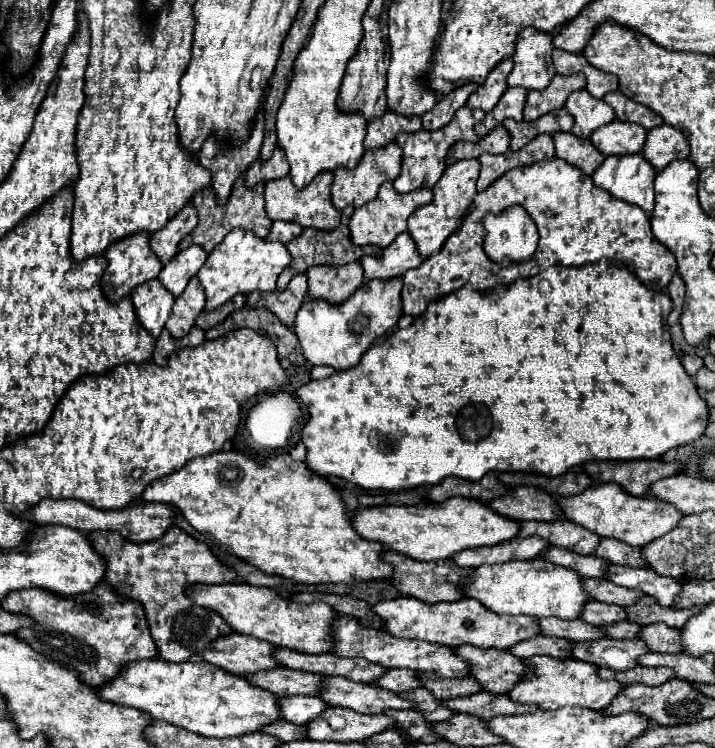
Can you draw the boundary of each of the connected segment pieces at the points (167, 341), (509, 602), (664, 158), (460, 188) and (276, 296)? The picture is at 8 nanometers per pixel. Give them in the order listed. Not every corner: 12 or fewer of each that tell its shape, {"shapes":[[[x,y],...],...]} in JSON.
{"shapes":[[[164,329],[156,339],[152,361],[166,365],[176,351],[176,341]],[[544,559],[480,565],[466,597],[500,615],[580,619],[580,575]],[[670,125],[648,131],[642,155],[656,171],[688,159],[690,143]],[[480,161],[450,165],[408,219],[420,257],[436,255],[474,199]],[[300,273],[284,291],[256,291],[246,305],[272,311],[292,329],[304,303],[306,275]]]}

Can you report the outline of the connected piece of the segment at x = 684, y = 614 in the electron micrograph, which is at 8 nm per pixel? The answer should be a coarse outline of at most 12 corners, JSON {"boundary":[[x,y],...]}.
{"boundary":[[652,597],[626,607],[640,625],[684,627],[696,609],[662,607]]}

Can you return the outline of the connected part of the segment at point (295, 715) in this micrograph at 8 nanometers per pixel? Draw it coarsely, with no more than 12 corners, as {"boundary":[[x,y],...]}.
{"boundary":[[294,695],[280,699],[282,717],[308,725],[330,709],[320,697]]}

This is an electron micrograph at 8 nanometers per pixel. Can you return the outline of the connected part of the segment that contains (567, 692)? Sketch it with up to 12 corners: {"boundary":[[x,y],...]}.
{"boundary":[[528,659],[508,695],[542,709],[604,711],[624,689],[578,659]]}

